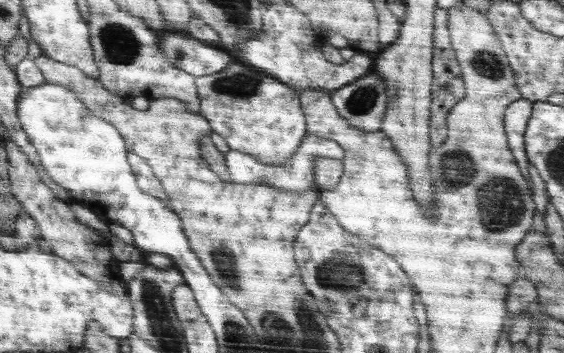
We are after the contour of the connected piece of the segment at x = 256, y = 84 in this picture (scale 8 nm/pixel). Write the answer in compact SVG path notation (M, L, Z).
M238 58L232 60L226 69L219 73L198 77L197 88L201 99L199 113L209 121L215 133L226 139L231 150L254 155L257 159L262 159L263 163L281 164L298 150L302 145L302 139L306 137L306 119L299 103L301 93L282 80L275 79L262 69Z

